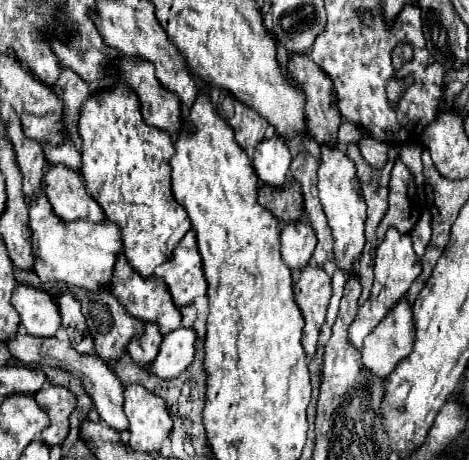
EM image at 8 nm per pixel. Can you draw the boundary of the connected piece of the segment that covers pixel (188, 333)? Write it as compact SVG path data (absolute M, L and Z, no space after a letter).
M179 328L167 334L149 372L167 380L179 376L195 356L195 340L197 336L193 328Z

